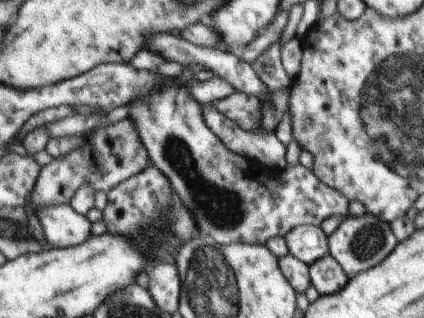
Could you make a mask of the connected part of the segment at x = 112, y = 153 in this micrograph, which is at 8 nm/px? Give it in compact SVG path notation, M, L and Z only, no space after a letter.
M128 118L105 128L97 127L94 133L87 135L87 141L82 148L60 156L43 167L33 189L31 211L38 217L36 214L45 208L70 204L73 195L84 184L92 184L96 191L104 191L108 195L114 186L144 171L149 164L149 151L132 119Z

